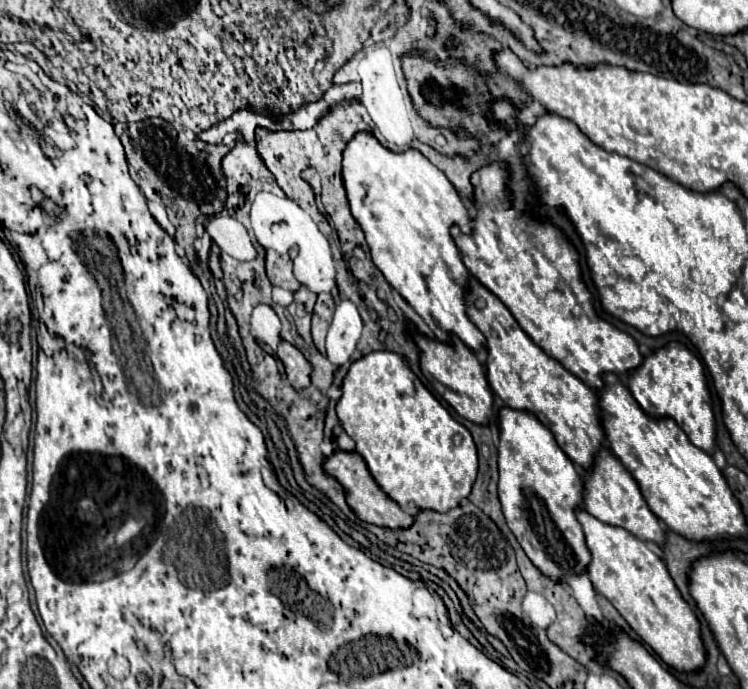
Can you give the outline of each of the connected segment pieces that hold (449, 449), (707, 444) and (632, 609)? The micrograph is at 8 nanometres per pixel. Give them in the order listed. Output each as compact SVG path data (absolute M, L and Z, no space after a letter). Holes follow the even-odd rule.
M374 351L354 361L342 381L342 397L336 411L344 431L356 441L356 451L364 457L372 477L400 507L412 503L418 509L444 513L458 507L460 501L470 495L474 477L478 475L478 453L472 435L464 425L454 421L440 401L424 387L402 355L394 351ZM456 435L462 437L460 445L454 443Z
M670 343L664 349L652 353L638 369L630 371L628 387L644 413L658 419L674 419L696 447L708 455L716 451L716 421L708 381L700 359L690 349L678 343Z
M584 507L576 509L576 515L582 523L586 543L592 553L588 577L594 589L618 609L628 625L640 635L640 639L650 645L652 651L660 655L660 659L668 667L680 673L700 671L706 665L700 621L680 595L664 561L656 553L652 553L648 545L642 543L638 537L622 527L612 527L598 521L590 513L586 513Z

